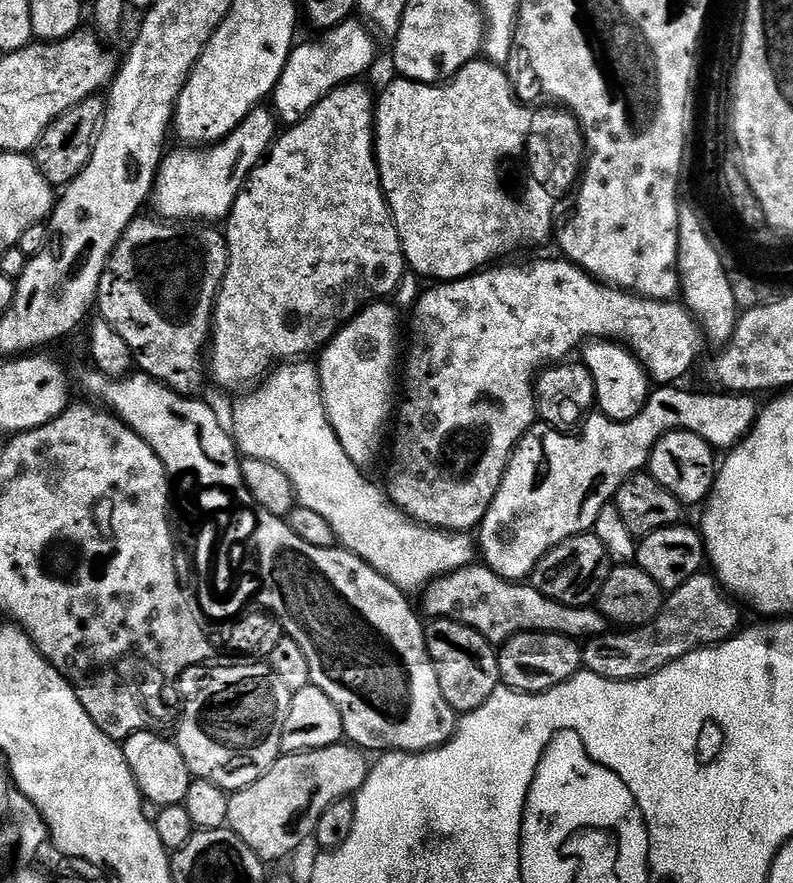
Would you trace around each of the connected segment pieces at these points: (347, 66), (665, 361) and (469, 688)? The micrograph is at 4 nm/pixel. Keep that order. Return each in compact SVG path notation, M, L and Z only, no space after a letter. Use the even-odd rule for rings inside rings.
M349 18L343 24L337 24L327 36L328 45L325 48L297 43L289 54L276 90L270 97L271 111L281 125L291 126L303 120L321 98L330 95L341 84L355 81L363 72L371 70L376 60L378 40L359 19Z
M557 258L557 260L536 260L529 268L496 268L481 271L479 274L464 276L460 280L451 282L436 282L425 287L420 297L410 309L412 325L408 328L408 357L402 360L402 376L404 372L404 401L399 401L398 411L394 416L394 428L396 424L396 441L392 444L392 465L388 468L388 488L386 495L401 512L405 512L410 519L424 524L427 528L438 528L442 532L471 533L479 529L484 515L488 512L490 502L496 496L498 486L504 477L504 471L508 469L508 463L512 457L520 439L526 435L537 423L536 415L536 390L534 381L541 371L542 365L548 366L553 362L563 361L576 344L583 340L591 341L593 338L608 338L604 336L621 336L634 349L635 355L648 352L648 360L652 360L652 368L656 368L656 356L652 356L652 344L656 344L656 352L660 352L660 368L656 372L672 372L668 364L672 364L672 352L664 352L668 344L672 344L672 332L664 328L664 308L644 308L640 301L644 297L625 292L623 288L614 288L610 284L594 279L583 268L573 264L571 260Z
M433 619L430 623L425 627L427 648L435 663L443 697L458 714L473 712L501 685L499 653L484 636L456 620Z

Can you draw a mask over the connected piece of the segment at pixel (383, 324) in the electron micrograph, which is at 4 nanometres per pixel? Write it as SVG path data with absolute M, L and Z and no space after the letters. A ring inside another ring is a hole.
M372 302L361 308L319 353L320 393L328 421L332 423L338 442L342 442L342 450L346 450L346 458L361 470L368 470L379 458L384 427L387 424L389 427L394 416L392 375L398 372L397 309L389 304Z

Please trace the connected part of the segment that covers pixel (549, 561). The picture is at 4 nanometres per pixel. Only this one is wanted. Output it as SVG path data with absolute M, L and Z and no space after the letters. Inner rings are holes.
M582 532L551 548L538 562L530 577L532 587L559 604L575 608L589 607L599 597L610 571L606 546L592 532Z

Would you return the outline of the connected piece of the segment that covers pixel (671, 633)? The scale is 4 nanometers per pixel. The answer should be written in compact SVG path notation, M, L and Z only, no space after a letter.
M704 575L691 576L681 588L677 588L667 597L668 640L656 632L651 632L651 627L648 626L640 626L635 630L620 630L617 631L620 632L617 636L589 636L582 644L583 667L607 680L641 680L644 676L662 670L671 660L682 658L687 652L723 644L725 640L737 635L741 627L741 605L721 588L715 575Z

